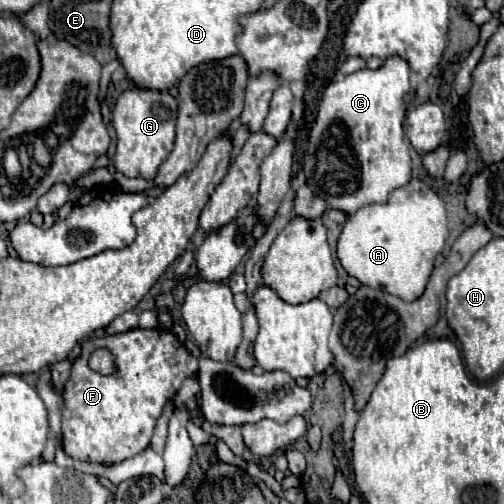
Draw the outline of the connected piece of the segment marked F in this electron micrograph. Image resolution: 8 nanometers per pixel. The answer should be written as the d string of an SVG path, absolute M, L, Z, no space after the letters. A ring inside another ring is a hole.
M164 327L154 329L130 329L126 333L92 337L82 345L82 355L74 361L72 377L64 389L64 409L62 409L62 437L64 437L64 453L78 461L100 463L100 465L116 465L122 463L144 449L148 449L156 419L162 415L162 407L166 401L174 399L182 381L188 377L196 377L198 361L190 351L172 335L172 331ZM106 347L114 353L118 371L116 375L100 375L88 367L88 357L94 349Z

